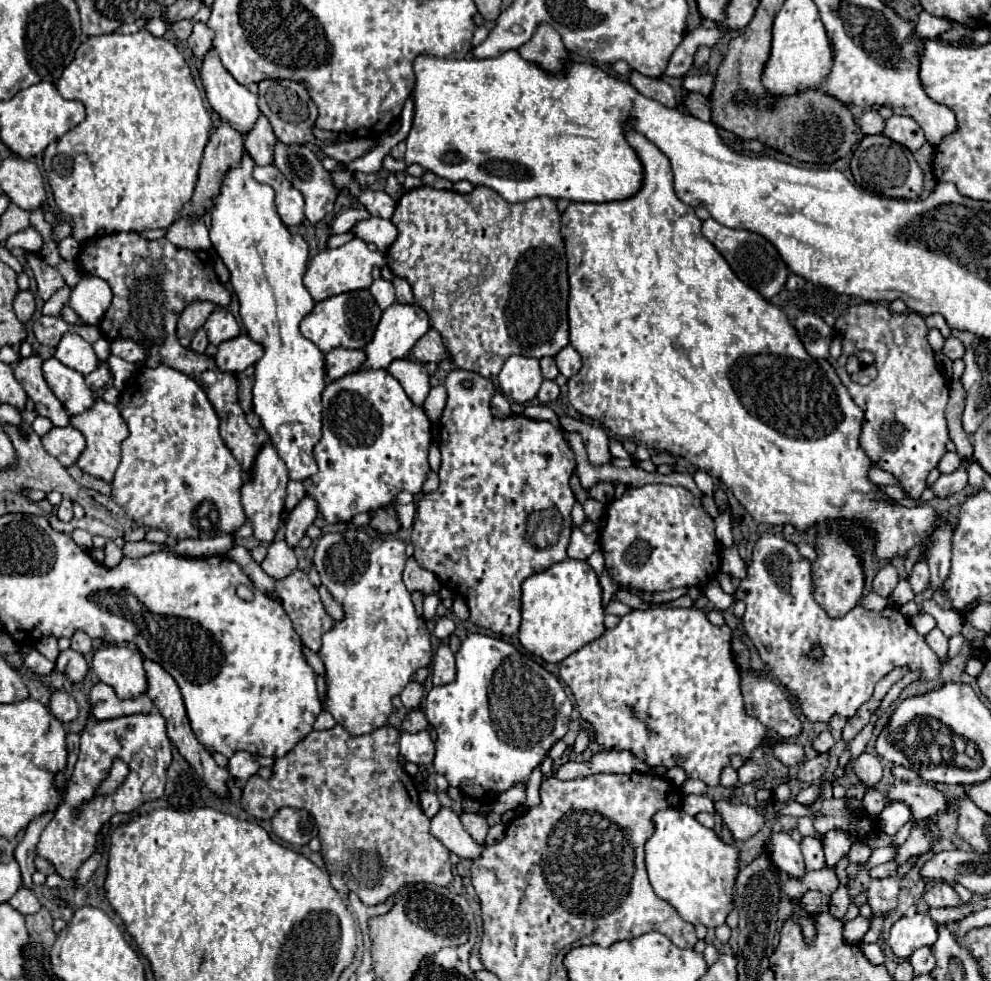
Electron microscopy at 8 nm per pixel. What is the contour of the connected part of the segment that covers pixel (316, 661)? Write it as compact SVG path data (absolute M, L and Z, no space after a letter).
M302 647L302 653L304 653L304 659L308 661L308 665L310 665L316 673L324 675L324 663L320 663L320 657L318 657L314 651L310 651L308 647Z

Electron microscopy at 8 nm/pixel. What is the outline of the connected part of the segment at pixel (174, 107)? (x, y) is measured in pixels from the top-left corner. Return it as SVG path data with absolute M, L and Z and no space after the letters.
M142 29L138 33L106 33L106 35L94 35L88 37L88 41L84 41L78 49L76 55L72 59L72 63L64 69L60 81L58 81L58 91L62 97L70 97L70 99L78 99L84 103L86 107L86 119L82 123L78 123L74 129L70 129L66 135L62 135L58 141L52 141L46 151L44 151L44 171L48 175L48 183L52 187L54 193L54 201L58 205L58 209L66 215L70 215L72 219L72 237L76 241L84 241L90 239L92 235L96 235L100 229L108 231L108 233L130 233L130 231L146 231L146 229L162 229L162 227L170 227L184 203L190 201L196 181L198 181L198 169L200 169L200 161L202 161L202 153L204 147L208 143L210 131L212 131L212 119L210 113L204 107L202 95L192 79L190 67L184 61L184 57L180 55L180 51L176 49L174 43L170 43L168 39L160 39L154 37L150 31Z

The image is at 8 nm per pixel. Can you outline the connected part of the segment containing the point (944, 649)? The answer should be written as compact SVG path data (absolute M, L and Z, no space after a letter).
M934 627L930 633L926 633L924 639L938 657L944 657L948 653L948 637L938 627Z

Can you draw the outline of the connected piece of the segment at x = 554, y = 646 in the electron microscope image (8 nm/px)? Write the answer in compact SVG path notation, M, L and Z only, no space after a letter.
M564 559L530 575L522 583L522 623L518 641L528 653L542 657L546 663L560 663L592 639L598 639L604 631L602 587L586 561Z

